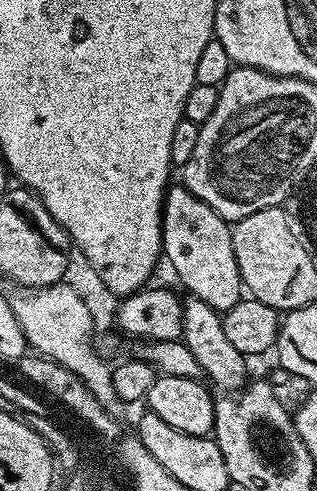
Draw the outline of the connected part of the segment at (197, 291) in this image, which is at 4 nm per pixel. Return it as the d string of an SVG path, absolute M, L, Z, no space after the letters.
M175 185L168 189L163 198L162 257L175 269L180 284L188 290L186 293L190 297L205 300L205 304L209 304L209 308L225 312L229 308L233 308L233 304L237 304L245 294L245 287L237 268L237 256L233 256L231 226L221 216L217 216L217 212L213 212L213 208L209 208L209 204L205 204L197 196L193 196L193 192L189 192L186 186Z

